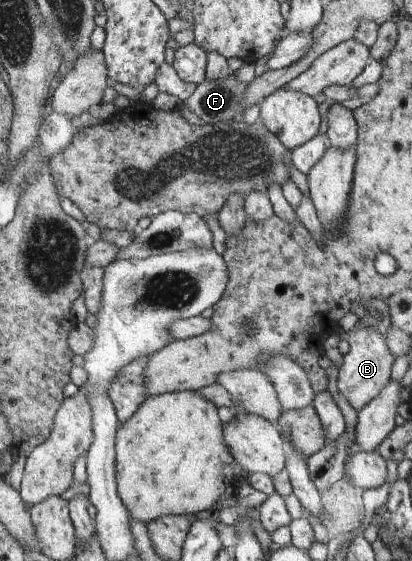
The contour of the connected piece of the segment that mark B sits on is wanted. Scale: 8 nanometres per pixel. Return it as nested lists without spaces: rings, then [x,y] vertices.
[[[374,327],[352,328],[344,335],[348,342],[348,353],[342,357],[342,365],[338,368],[336,388],[345,398],[350,407],[358,412],[370,399],[384,389],[390,380],[390,369],[393,355],[388,349],[384,337]]]

